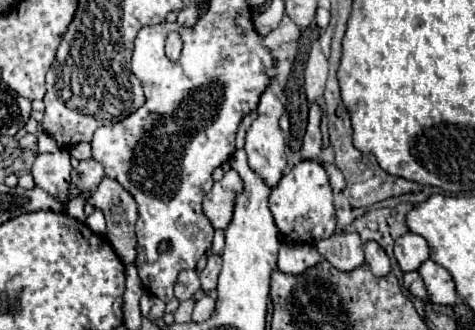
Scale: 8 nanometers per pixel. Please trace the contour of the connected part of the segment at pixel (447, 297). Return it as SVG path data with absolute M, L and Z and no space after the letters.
M428 259L420 265L418 273L422 275L422 279L426 283L428 297L432 303L440 303L440 305L454 305L456 303L458 293L456 293L450 273L444 267L440 267Z

